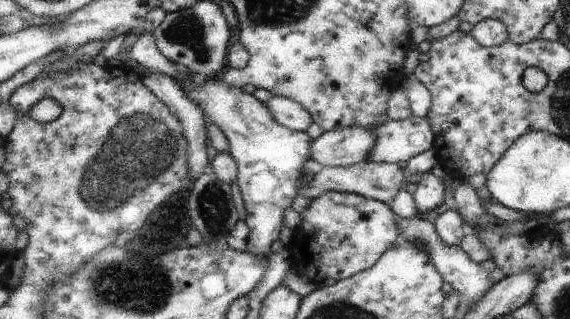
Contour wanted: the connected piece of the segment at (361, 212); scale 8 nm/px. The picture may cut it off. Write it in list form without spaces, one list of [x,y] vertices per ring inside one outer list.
[[[330,191],[320,198],[312,199],[308,208],[300,215],[302,222],[295,231],[293,241],[300,248],[301,254],[291,257],[291,268],[297,274],[306,276],[314,284],[318,284],[324,279],[334,278],[339,281],[352,278],[360,272],[374,268],[378,264],[378,260],[401,240],[396,216],[392,212],[390,204],[387,205],[385,202],[358,193]]]

